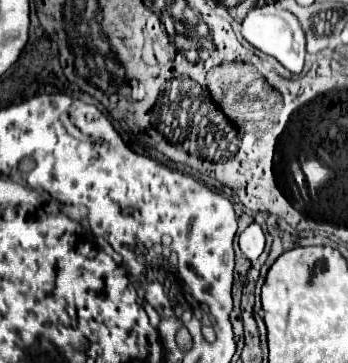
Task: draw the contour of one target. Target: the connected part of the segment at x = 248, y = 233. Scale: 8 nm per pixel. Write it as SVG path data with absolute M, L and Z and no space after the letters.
M257 222L249 224L241 236L239 236L239 246L241 246L241 252L249 258L249 260L257 260L263 252L263 246L265 246L265 236L263 236L263 230Z

